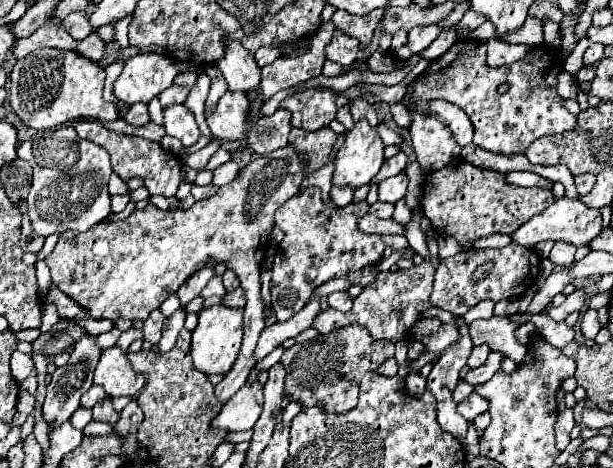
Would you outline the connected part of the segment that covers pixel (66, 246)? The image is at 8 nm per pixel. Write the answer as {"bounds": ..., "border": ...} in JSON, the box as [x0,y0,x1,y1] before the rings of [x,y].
{"bounds":[45,144,307,402],"border":[[[287,144],[251,160],[231,184],[221,186],[215,196],[199,200],[187,210],[159,210],[147,204],[145,210],[133,210],[125,220],[101,222],[81,234],[65,232],[45,258],[53,284],[87,308],[91,318],[147,320],[149,312],[159,308],[169,294],[175,294],[193,272],[209,262],[225,262],[237,274],[247,298],[243,308],[245,336],[239,358],[231,372],[215,386],[217,400],[227,402],[245,384],[249,370],[255,366],[253,350],[265,328],[259,274],[273,230],[273,214],[285,200],[299,192],[307,176],[305,170],[307,160],[301,158],[293,144]]]}

